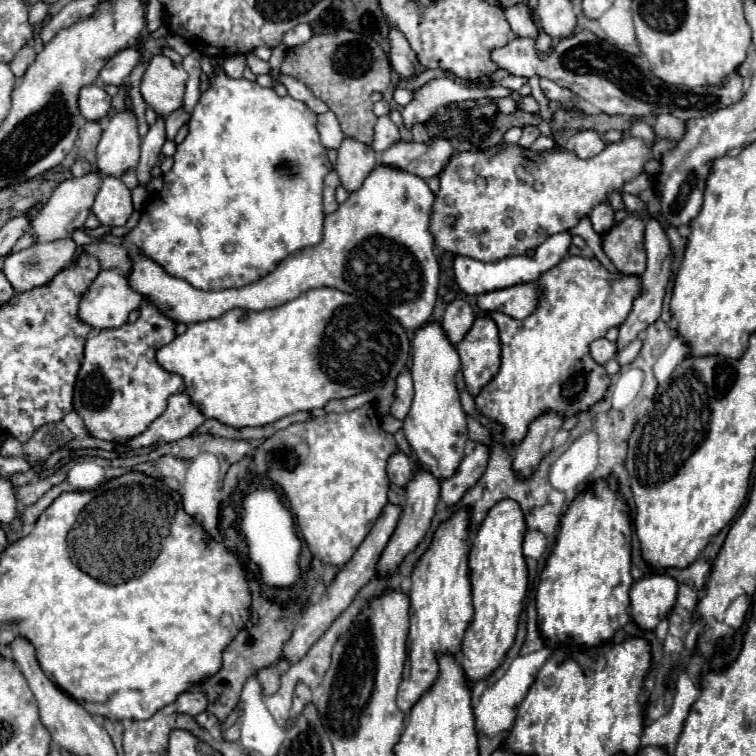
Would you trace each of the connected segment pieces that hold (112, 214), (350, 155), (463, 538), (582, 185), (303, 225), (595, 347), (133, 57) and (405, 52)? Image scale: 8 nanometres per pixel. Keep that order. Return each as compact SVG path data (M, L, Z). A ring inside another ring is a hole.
M104 176L92 206L94 216L104 226L124 226L132 214L130 190L120 178Z
M346 138L342 142L342 146L338 148L338 160L334 168L346 192L356 192L362 186L366 176L376 168L376 158L376 152L358 140Z
M458 510L448 522L444 522L420 558L418 566L412 572L410 588L410 632L408 632L408 670L402 678L398 690L398 708L408 716L410 708L418 698L432 688L438 680L438 656L452 654L456 656L462 648L462 638L470 620L474 616L472 608L472 588L468 572L468 534L470 534L470 514Z
M640 138L620 140L616 144L608 144L598 156L580 160L572 152L566 150L550 150L550 152L532 152L522 150L516 144L508 144L506 148L490 148L488 152L468 150L450 160L450 164L440 174L440 192L436 196L434 218L432 218L432 234L434 242L440 250L470 256L482 262L494 262L506 256L520 256L526 250L538 248L542 240L552 234L566 232L576 226L582 218L586 218L596 204L600 204L608 192L622 190L624 182L642 174L642 166L646 160L660 160L668 150L674 148L670 140L656 140L652 148L648 148ZM442 206L454 206L458 214L458 238L452 236L450 226L444 222Z
M206 56L202 58L202 70L210 76L210 86L202 92L190 116L188 136L176 148L172 170L164 174L160 200L146 206L138 226L126 236L90 237L80 229L72 238L78 247L98 241L124 244L130 240L170 276L182 278L196 288L240 288L270 274L288 254L316 246L322 240L322 188L332 164L318 138L316 114L304 102L290 96L280 98L272 88L262 88L246 78L230 78L222 68L210 66Z
M600 338L600 340L594 340L590 344L590 354L592 358L598 362L598 364L606 364L608 360L612 360L616 356L618 348L616 348L616 342L610 342L606 338Z
M140 44L134 48L126 48L122 52L118 52L114 58L110 58L106 62L106 66L102 68L102 72L98 74L98 80L102 84L114 84L114 86L122 86L126 82L126 78L130 76L132 68L140 62Z
M390 26L388 32L390 40L390 68L396 72L400 78L412 78L416 74L416 54L412 52L406 36Z

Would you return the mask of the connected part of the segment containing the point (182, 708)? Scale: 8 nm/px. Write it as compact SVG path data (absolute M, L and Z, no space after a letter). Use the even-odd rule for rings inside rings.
M182 692L174 702L174 712L186 712L188 716L196 716L206 710L206 694L204 692Z

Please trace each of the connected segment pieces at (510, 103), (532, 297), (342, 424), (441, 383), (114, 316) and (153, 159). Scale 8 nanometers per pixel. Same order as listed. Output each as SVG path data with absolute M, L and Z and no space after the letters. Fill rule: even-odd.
M508 96L508 98L490 98L494 104L498 104L498 108L500 108L500 112L502 114L512 114L512 112L516 112L516 100L512 98L512 96Z
M516 284L514 288L504 288L498 292L486 292L478 296L478 308L484 312L502 312L522 320L536 310L538 286L536 284Z
M358 408L278 430L254 452L252 470L262 478L266 474L268 480L282 488L312 556L342 568L388 502L386 460L394 452L394 436L380 428L378 416L368 416L368 408Z
M430 322L416 330L414 336L414 362L412 362L412 378L414 378L414 402L404 420L404 434L412 450L416 452L420 466L428 470L434 478L446 480L456 474L462 458L466 456L466 412L460 404L460 394L456 390L454 376L462 368L460 356L456 348L448 342L440 324Z
M102 270L80 300L78 320L92 330L120 328L140 302L142 296L130 288L126 276L114 270Z
M158 118L154 126L150 126L148 134L142 140L140 146L140 164L136 168L136 176L138 176L138 184L140 186L148 186L152 174L150 170L156 166L158 158L160 158L160 148L166 142L166 132L164 132L164 118Z

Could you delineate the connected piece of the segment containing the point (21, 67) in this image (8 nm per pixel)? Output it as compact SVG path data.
M24 46L24 48L16 54L16 58L12 60L12 64L10 64L14 76L20 78L20 76L26 72L26 68L34 62L34 58L36 58L36 50L30 48L30 46Z

